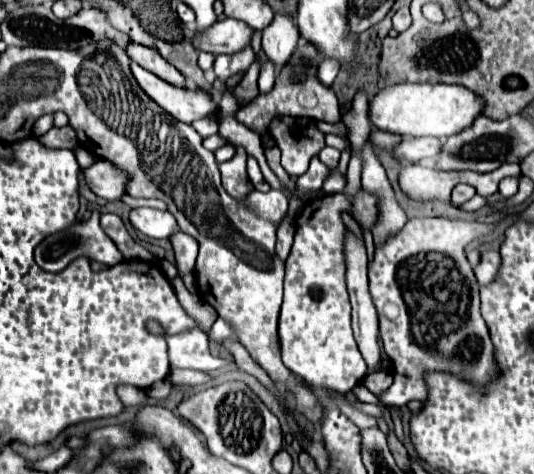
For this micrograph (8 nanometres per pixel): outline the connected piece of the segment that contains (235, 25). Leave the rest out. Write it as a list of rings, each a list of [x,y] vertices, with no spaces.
[[[226,18],[210,28],[196,32],[194,46],[196,50],[212,52],[212,54],[234,54],[242,50],[252,40],[252,28],[240,20]]]

